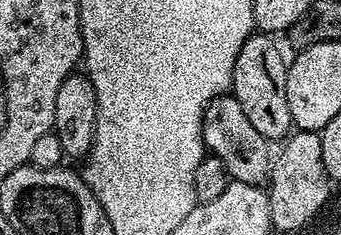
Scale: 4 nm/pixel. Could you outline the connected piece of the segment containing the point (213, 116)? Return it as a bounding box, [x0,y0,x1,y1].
[202,94,272,186]

